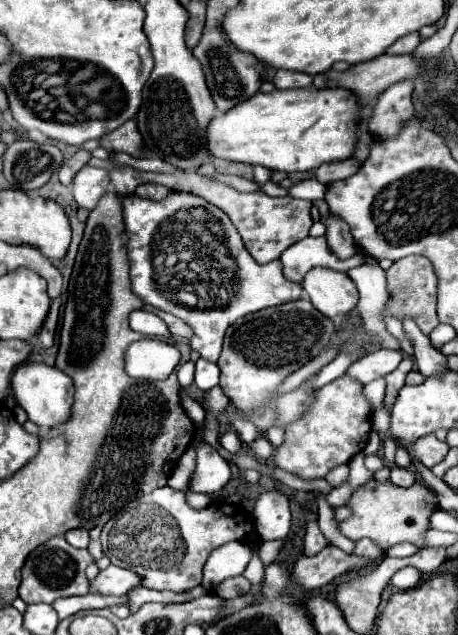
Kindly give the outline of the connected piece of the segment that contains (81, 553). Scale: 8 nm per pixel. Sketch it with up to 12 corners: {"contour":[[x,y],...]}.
{"contour":[[65,537],[39,545],[23,565],[19,597],[53,603],[87,595],[87,549]]}

